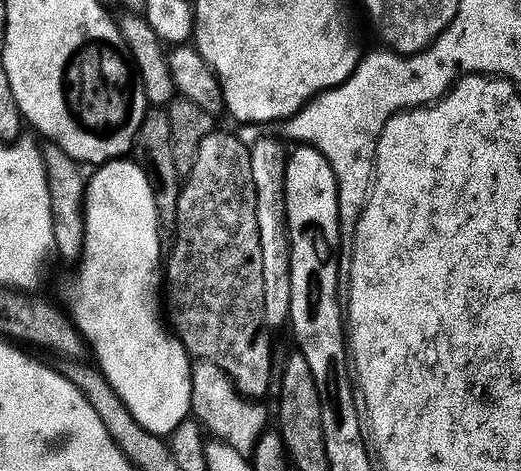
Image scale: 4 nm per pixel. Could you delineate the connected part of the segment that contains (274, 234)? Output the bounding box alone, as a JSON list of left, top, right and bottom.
[249,136,292,329]

